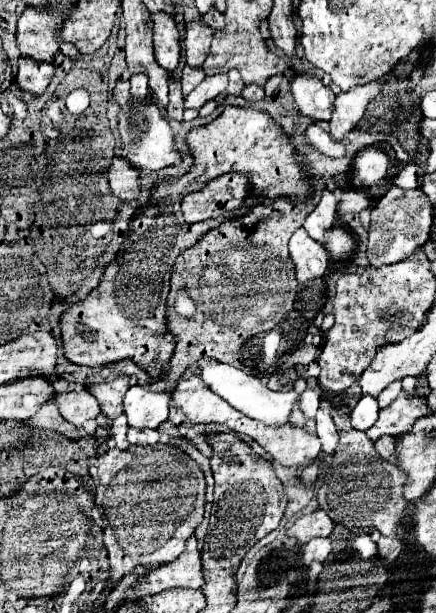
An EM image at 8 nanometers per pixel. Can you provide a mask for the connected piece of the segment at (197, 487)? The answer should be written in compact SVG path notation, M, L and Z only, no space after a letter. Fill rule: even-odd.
M159 442L155 446L131 445L127 450L109 448L107 452L99 454L99 456L95 456L91 460L91 464L89 464L89 476L95 482L95 504L101 510L101 514L105 518L105 524L107 524L105 530L103 530L103 542L105 542L105 548L109 552L109 564L111 564L109 572L111 572L111 578L107 580L103 594L107 594L107 586L111 586L111 582L119 582L119 578L123 578L123 574L129 574L129 570L133 570L135 566L141 566L141 564L143 566L159 566L159 562L173 562L185 550L185 542L195 534L197 526L203 520L203 512L205 512L205 476L203 476L203 470L181 448L173 448L171 444L161 444Z

